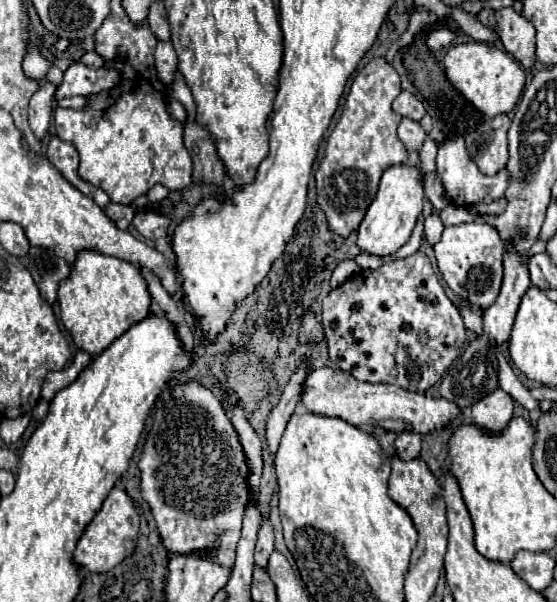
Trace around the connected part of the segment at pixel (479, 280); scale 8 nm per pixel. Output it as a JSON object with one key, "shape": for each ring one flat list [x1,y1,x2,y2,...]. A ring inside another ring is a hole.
{"shape":[[460,223,450,225,444,229,442,239,434,245,434,257,438,261,438,269,446,281,446,285,452,289,452,293,464,301,468,301,472,307,488,309,496,295,500,293,502,285,502,239,498,231,488,223]]}

